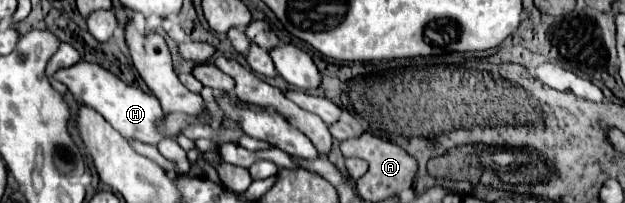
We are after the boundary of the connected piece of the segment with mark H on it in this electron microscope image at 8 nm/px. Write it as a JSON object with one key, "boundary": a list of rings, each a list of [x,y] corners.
{"boundary":[[[80,60],[72,67],[58,70],[54,74],[54,79],[66,85],[73,95],[77,95],[75,97],[78,98],[78,101],[86,103],[88,107],[94,107],[98,113],[102,113],[106,117],[106,121],[116,131],[122,133],[124,139],[128,139],[128,141],[136,139],[136,141],[150,143],[150,145],[158,145],[164,139],[164,135],[158,129],[158,121],[164,115],[158,99],[154,95],[144,93],[140,87],[126,85],[122,79],[118,79],[114,73],[110,73],[108,69],[104,69],[99,64]]]}

